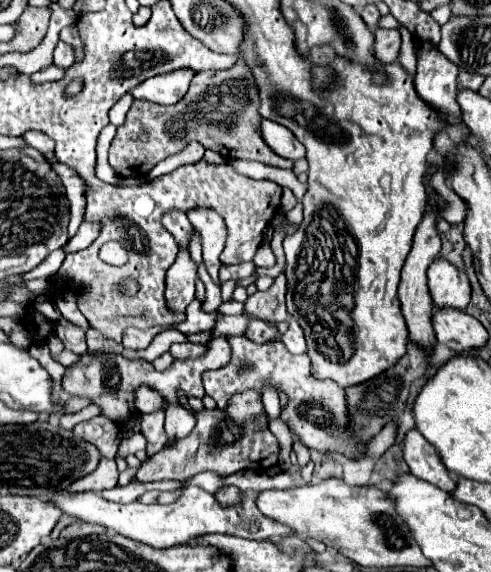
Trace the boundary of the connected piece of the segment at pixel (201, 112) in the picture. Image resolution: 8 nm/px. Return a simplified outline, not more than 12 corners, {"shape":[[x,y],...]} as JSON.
{"shape":[[242,60],[174,106],[134,100],[114,172],[146,176],[192,140],[278,168]]}

